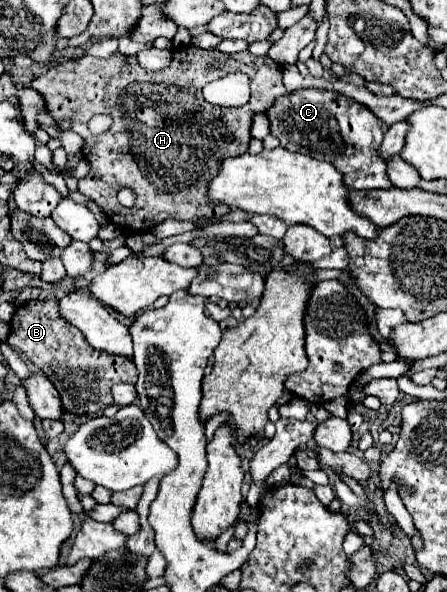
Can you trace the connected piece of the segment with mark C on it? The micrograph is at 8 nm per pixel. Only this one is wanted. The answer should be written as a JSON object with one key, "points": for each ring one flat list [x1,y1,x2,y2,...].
{"points":[[295,90,291,96,279,98,279,102,267,110,267,116,271,120,271,134,281,140,281,146,291,152,303,152,335,164,343,172,351,190,393,186,387,178,379,148,371,148,371,142,383,142,383,134,389,130,389,126,365,104,359,104,353,98,333,90]]}

